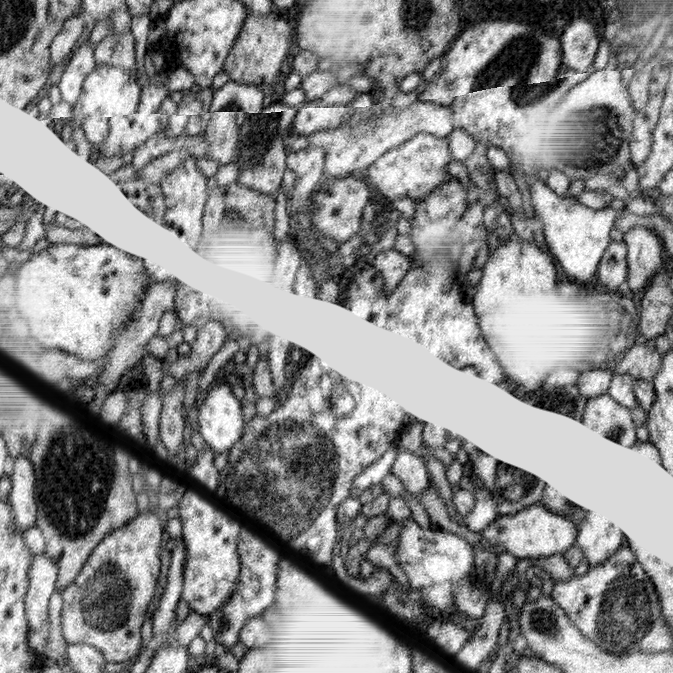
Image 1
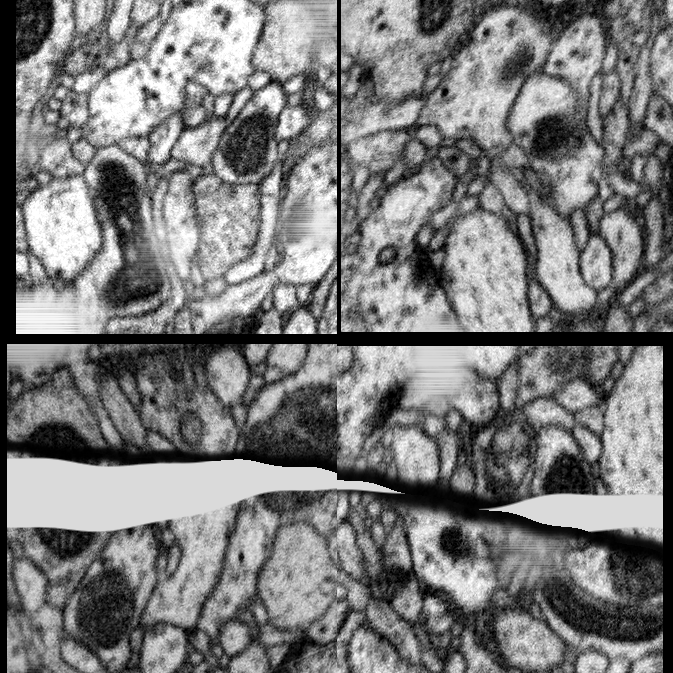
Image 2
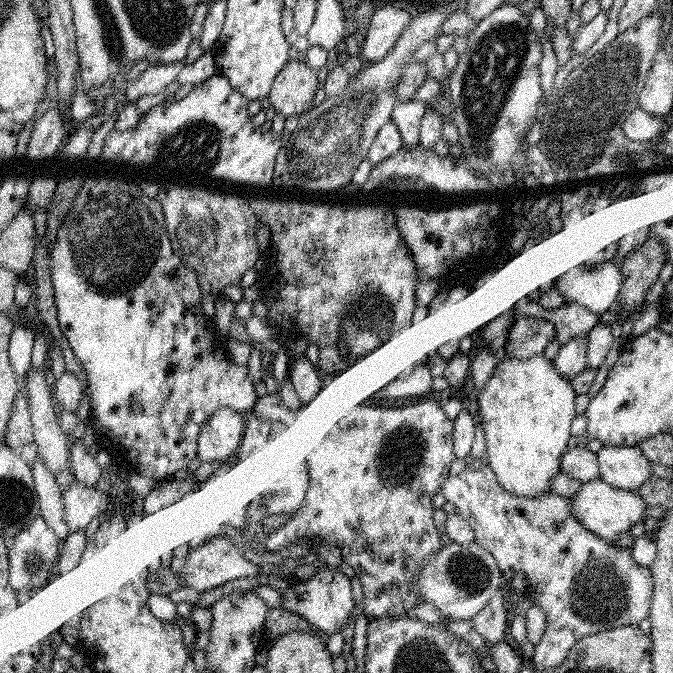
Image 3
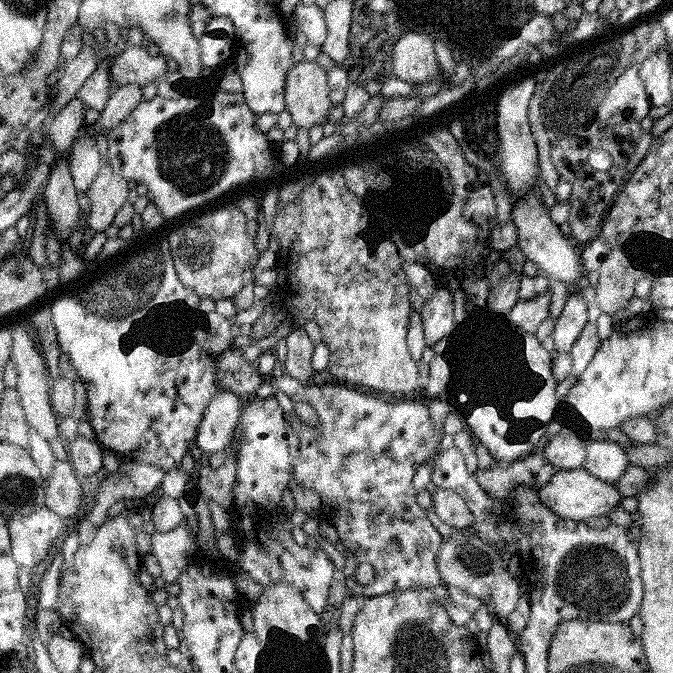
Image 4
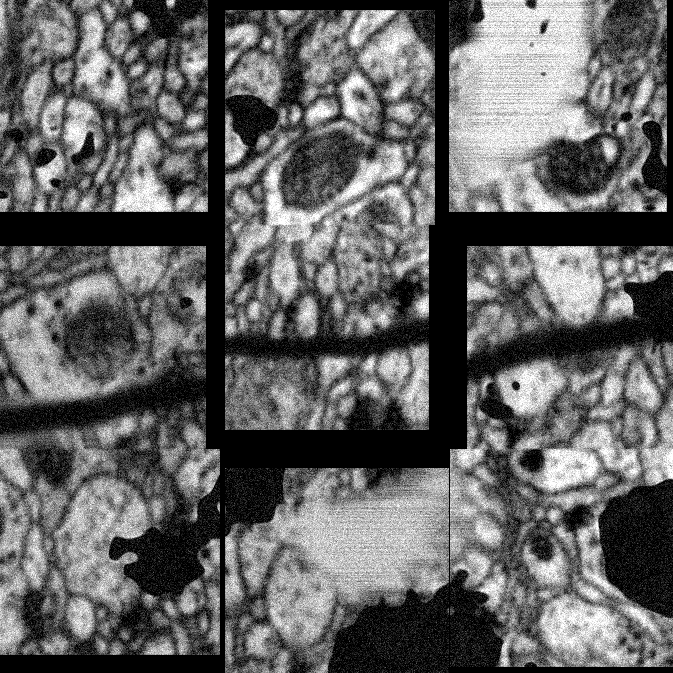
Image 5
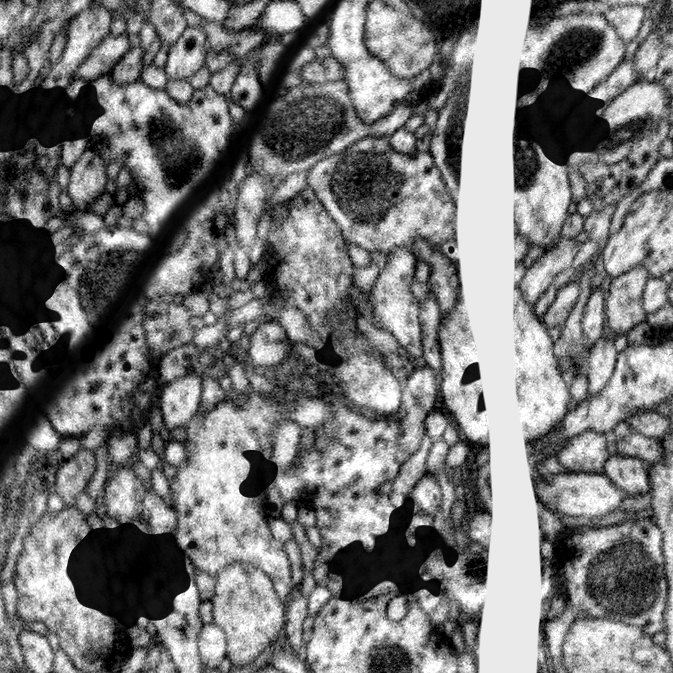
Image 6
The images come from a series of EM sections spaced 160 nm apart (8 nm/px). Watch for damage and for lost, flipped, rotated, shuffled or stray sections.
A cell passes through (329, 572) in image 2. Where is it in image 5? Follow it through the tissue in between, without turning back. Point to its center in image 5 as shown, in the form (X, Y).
(299, 600)

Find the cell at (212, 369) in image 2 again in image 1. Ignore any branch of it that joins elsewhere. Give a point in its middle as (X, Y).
(220, 420)

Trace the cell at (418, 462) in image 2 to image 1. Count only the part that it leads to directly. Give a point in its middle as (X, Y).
(408, 467)

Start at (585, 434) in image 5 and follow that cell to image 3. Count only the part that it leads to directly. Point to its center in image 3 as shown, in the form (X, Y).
(578, 462)

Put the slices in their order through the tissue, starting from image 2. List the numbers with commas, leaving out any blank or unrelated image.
2, 1, 5, 6, 4, 3

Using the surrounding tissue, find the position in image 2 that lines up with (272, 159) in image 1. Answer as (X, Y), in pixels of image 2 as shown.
(268, 160)

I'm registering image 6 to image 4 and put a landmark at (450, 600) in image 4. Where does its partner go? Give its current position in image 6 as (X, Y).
(413, 601)

